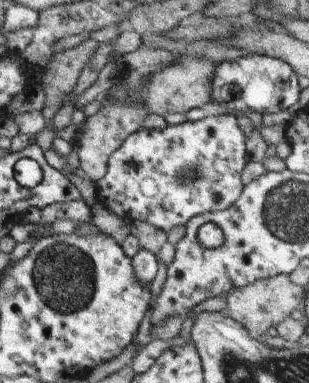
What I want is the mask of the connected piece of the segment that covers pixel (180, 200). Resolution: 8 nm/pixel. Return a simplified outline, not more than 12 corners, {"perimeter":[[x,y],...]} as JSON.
{"perimeter":[[236,117],[133,132],[97,180],[168,234],[232,206],[250,160]]}

